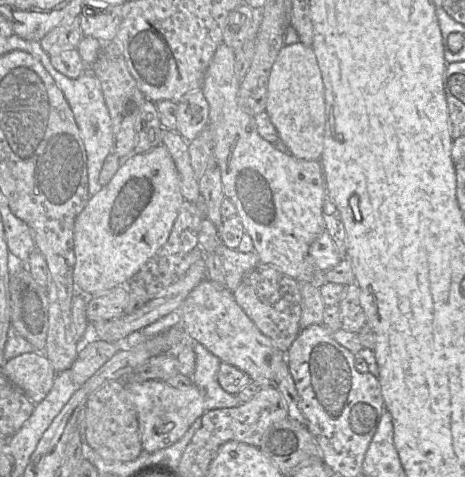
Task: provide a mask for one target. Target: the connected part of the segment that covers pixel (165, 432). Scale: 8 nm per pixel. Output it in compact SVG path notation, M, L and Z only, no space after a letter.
M159 380L125 383L125 385L134 394L144 452L153 453L175 444L206 412L203 393L195 385L187 389L177 389Z

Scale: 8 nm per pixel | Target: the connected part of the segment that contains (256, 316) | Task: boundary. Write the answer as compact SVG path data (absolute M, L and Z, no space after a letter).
M258 264L242 278L233 291L233 296L257 328L279 351L286 353L300 331L299 322L302 314L300 282L273 266Z

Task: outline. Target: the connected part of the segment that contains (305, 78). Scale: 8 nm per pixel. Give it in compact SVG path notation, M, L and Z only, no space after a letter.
M285 44L274 62L268 81L265 112L287 151L298 159L317 161L323 151L326 104L321 71L310 45Z

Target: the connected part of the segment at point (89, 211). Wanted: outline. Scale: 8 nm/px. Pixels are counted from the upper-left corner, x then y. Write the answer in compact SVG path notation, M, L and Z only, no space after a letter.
M164 145L122 162L110 182L92 195L74 223L73 281L78 292L91 297L126 283L165 244L185 198L176 165Z

